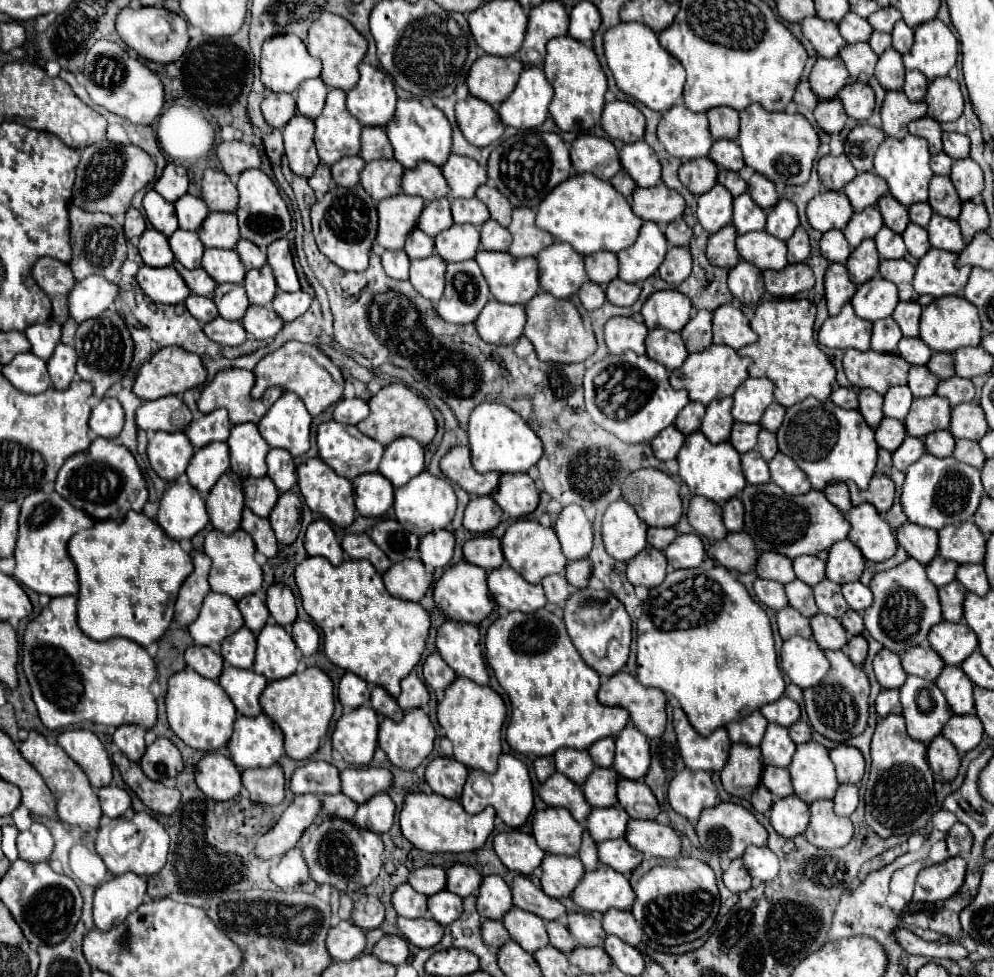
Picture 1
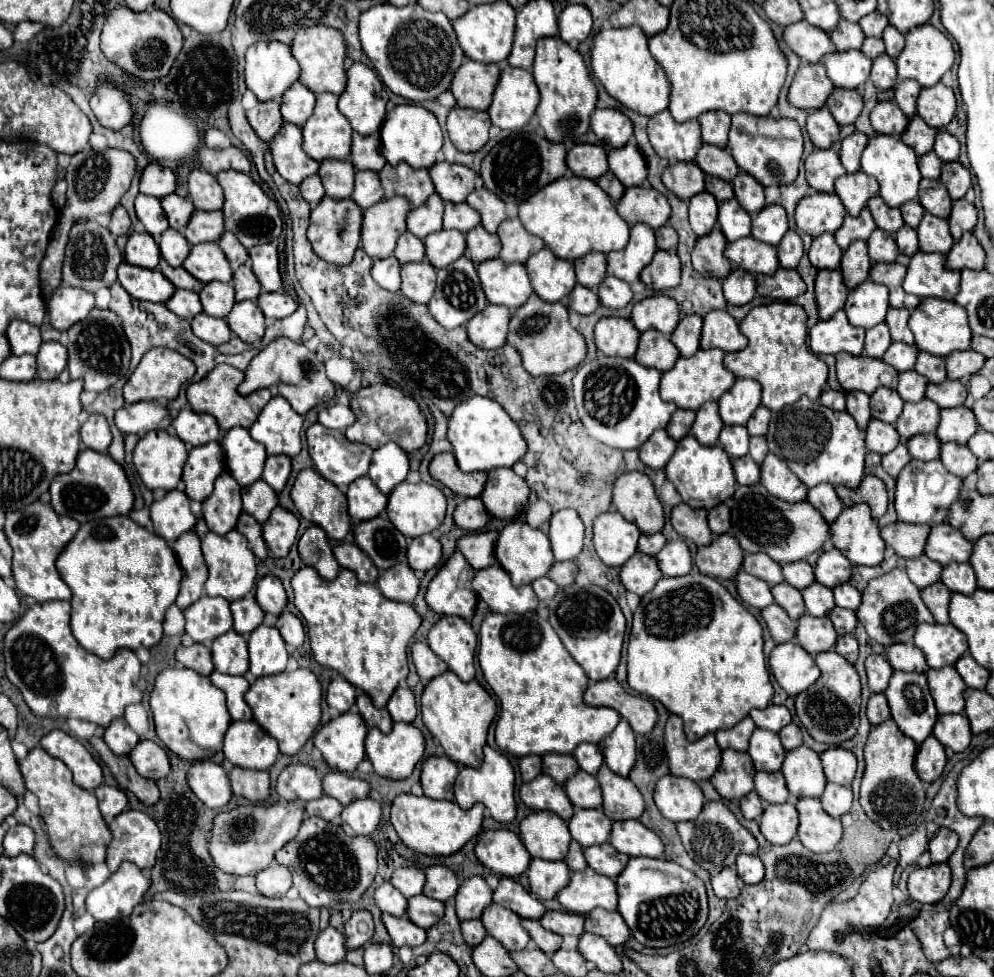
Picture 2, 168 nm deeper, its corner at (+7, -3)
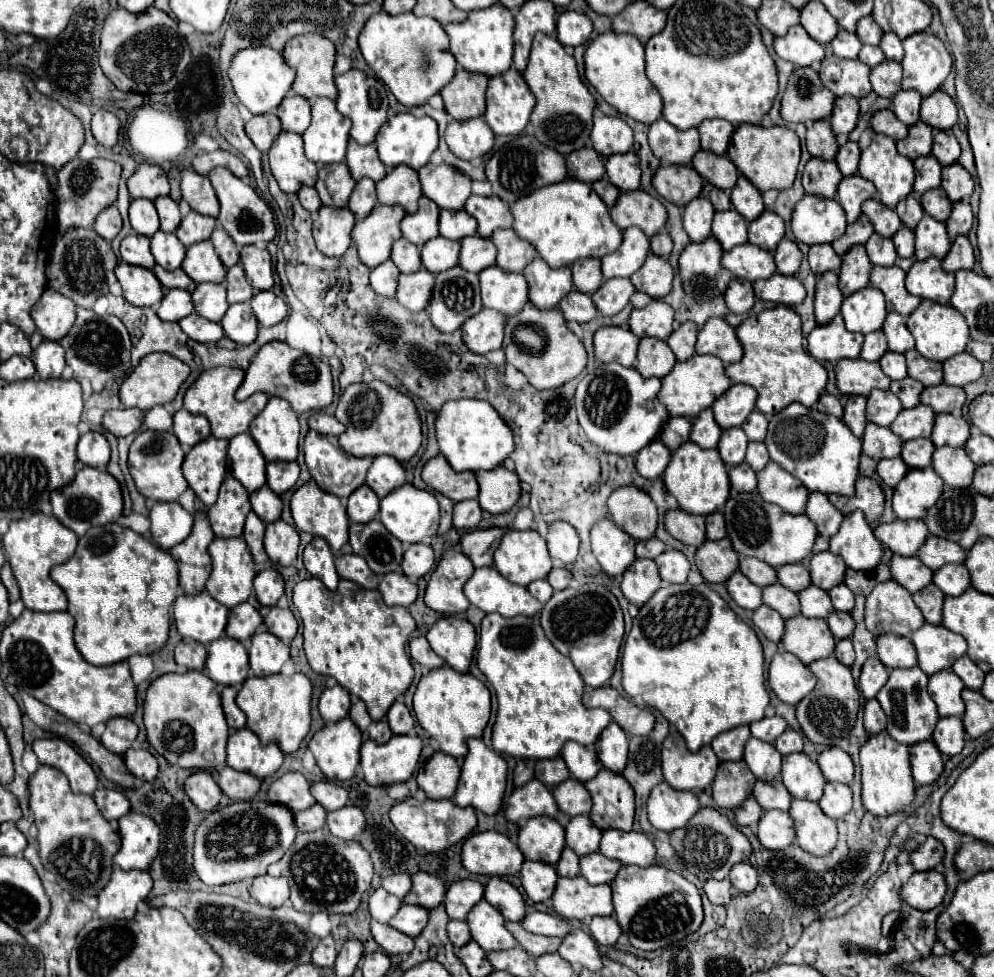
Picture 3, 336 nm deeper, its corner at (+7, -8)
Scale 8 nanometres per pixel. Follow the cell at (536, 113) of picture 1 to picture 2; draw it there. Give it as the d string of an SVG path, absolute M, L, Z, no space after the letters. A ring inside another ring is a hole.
M505 66L489 106L491 122L503 130L523 128L539 104L539 90L533 74L523 68Z

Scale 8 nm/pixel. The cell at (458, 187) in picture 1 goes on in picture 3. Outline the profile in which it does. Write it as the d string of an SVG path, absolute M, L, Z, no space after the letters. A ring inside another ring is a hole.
M427 163L419 169L419 181L423 195L435 201L441 209L463 209L467 197L471 195L469 175L445 163Z

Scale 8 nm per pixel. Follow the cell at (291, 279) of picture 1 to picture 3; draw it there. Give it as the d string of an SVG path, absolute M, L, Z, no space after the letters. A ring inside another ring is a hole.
M245 245L241 247L241 267L245 277L249 279L253 291L267 291L273 287L273 267L271 257L265 247L259 245Z

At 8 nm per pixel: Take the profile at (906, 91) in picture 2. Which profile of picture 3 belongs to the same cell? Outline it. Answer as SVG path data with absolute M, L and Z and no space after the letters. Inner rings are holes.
M899 91L893 97L893 113L897 115L899 121L905 125L913 125L919 121L919 105L921 105L921 95L915 91Z

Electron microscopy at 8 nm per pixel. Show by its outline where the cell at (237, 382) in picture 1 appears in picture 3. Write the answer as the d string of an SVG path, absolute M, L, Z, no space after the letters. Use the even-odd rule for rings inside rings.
M237 367L207 369L207 371L203 371L203 375L199 375L199 379L185 393L185 409L189 413L195 413L195 415L197 413L205 415L209 419L209 423L211 423L211 435L217 437L217 439L231 439L231 437L247 431L249 423L267 405L267 395L263 395L263 393L253 393L245 401L235 399L235 391L241 385L243 377L245 377L245 371L237 369Z

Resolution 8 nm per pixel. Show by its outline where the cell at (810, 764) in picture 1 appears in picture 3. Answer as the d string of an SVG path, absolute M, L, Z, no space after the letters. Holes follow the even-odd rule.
M791 753L783 757L781 779L789 793L797 799L819 801L823 795L825 779L821 769L805 753Z

